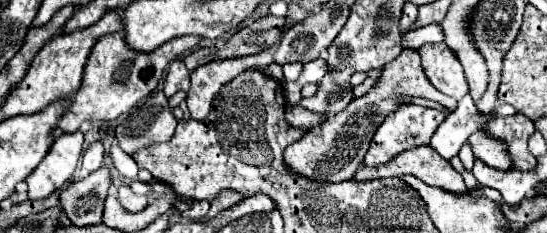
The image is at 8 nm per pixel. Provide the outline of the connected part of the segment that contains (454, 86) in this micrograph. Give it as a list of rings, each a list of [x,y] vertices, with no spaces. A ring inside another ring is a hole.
[[[423,44],[419,48],[419,54],[423,58],[423,70],[437,90],[457,100],[461,100],[469,92],[463,68],[447,46]]]

